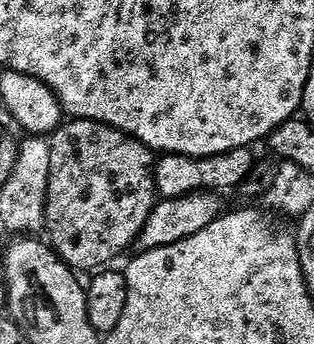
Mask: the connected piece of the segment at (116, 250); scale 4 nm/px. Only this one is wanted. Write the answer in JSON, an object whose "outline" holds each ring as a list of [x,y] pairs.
{"outline":[[[68,120],[53,134],[50,181],[47,183],[45,232],[50,232],[49,244],[74,271],[98,269],[114,261],[130,244],[139,240],[156,204],[154,188],[155,154],[134,137],[101,121]]]}

